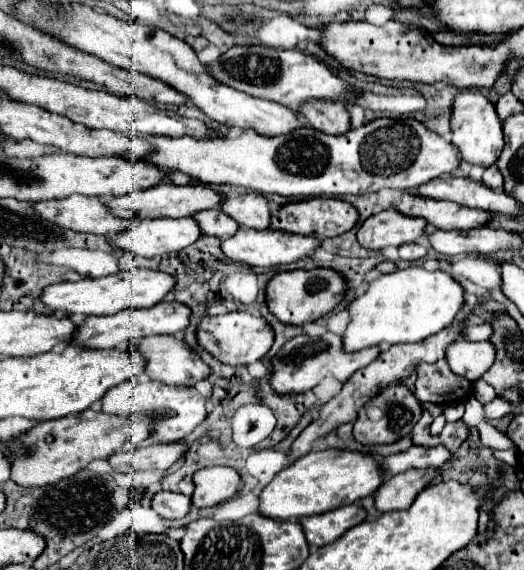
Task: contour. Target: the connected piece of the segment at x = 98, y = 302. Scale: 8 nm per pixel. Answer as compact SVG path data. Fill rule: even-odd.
M125 270L113 276L97 278L97 280L79 280L79 282L61 282L51 284L43 290L41 300L55 312L61 314L117 314L127 308L151 308L159 304L177 284L177 278L167 272L157 270Z

